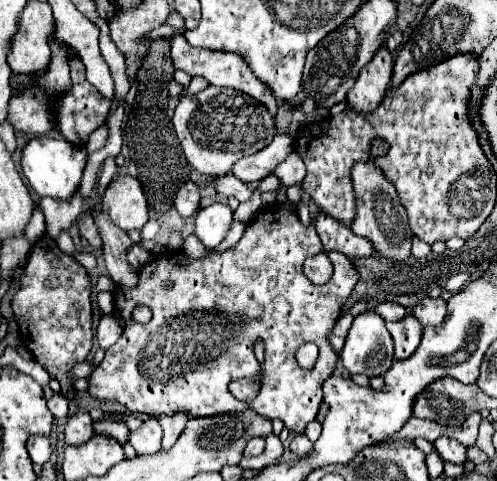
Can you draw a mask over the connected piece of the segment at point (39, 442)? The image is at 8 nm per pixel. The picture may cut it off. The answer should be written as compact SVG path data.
M30 436L28 438L28 454L34 464L46 464L52 454L50 440L46 436Z

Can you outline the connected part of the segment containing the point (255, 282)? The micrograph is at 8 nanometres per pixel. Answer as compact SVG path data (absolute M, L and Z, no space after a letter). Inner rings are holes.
M266 204L266 206L262 206L260 212L252 218L252 224L246 226L242 238L240 238L232 248L228 248L228 250L224 250L224 252L210 250L210 252L208 252L206 256L202 256L202 258L188 258L182 250L176 250L176 252L170 250L170 252L160 254L160 256L154 258L150 264L144 264L144 266L138 270L138 284L136 284L134 288L116 286L116 290L114 290L114 306L116 306L118 314L122 316L122 320L126 322L126 326L124 326L124 332L122 332L120 340L118 340L114 346L110 346L110 348L106 350L104 360L102 360L102 362L96 366L96 370L92 372L88 392L90 392L94 398L100 398L100 400L116 400L116 402L124 404L128 410L132 410L134 414L140 412L140 414L152 414L152 416L176 414L176 412L184 412L184 414L188 414L188 416L214 416L214 414L222 414L222 412L240 412L242 408L254 408L260 416L266 416L266 418L270 418L270 420L278 418L278 420L282 420L282 422L286 424L288 430L292 430L294 434L302 434L302 432L306 430L306 424L312 422L312 420L316 418L316 414L318 414L318 408L320 408L320 402L322 402L322 384L324 384L324 380L326 380L328 376L332 376L332 370L334 370L336 360L338 360L336 352L334 352L332 346L330 346L328 334L332 332L332 328L334 328L334 324L336 324L340 312L342 312L344 302L348 300L348 296L350 296L354 284L358 282L358 272L354 270L354 264L350 262L348 256L342 256L342 254L338 254L338 252L326 252L328 258L330 258L330 262L332 262L332 266L334 266L334 274L332 274L332 278L330 278L326 284L322 284L322 286L312 284L312 282L306 278L306 274L302 272L302 264L304 264L304 260L306 260L308 256L314 256L314 254L318 254L318 252L324 252L324 248L322 248L322 242L320 242L316 230L314 230L314 224L304 226L304 224L300 222L300 218L298 218L296 212L284 210L280 204L274 204L274 206ZM164 280L170 280L170 282L172 282L172 288L170 288L170 290L164 288ZM138 304L150 306L150 310L152 310L152 320L150 320L150 322L146 322L146 324L136 324L136 322L132 320L132 310L134 310ZM256 340L262 340L264 346L266 346L264 362L258 362L256 356L254 356L254 342L256 342ZM304 342L314 342L314 344L320 348L320 358L318 358L318 362L316 362L316 366L314 366L312 370L302 370L302 368L298 366L296 358L294 358L298 346L304 344ZM258 370L264 370L264 376L262 376L262 390L258 392L258 398L254 398L252 402L240 402L240 400L236 400L236 398L228 392L228 384L230 384L232 380L238 380L238 378L252 378L252 376L258 374Z

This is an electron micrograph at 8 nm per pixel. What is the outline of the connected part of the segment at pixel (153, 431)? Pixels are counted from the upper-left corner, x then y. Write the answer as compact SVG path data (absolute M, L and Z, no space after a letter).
M148 418L142 428L132 432L130 444L134 446L138 456L144 454L154 454L160 450L160 440L162 440L162 428L156 418Z

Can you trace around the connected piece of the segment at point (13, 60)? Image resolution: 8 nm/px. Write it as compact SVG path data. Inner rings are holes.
M30 2L20 18L18 34L10 48L10 68L16 74L34 76L44 72L50 62L48 36L54 32L54 16L48 2Z

